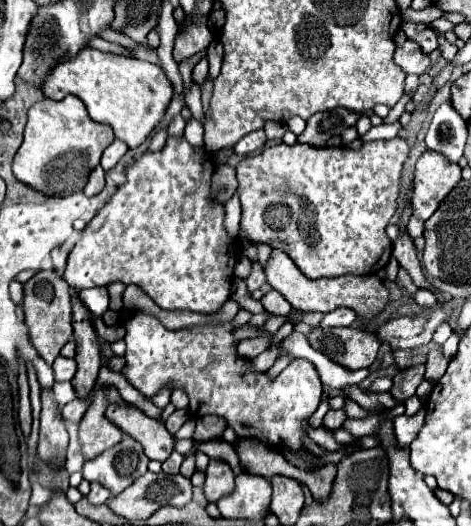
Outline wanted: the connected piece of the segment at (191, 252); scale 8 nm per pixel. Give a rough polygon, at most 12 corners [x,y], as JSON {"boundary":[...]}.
{"boundary":[[185,137],[125,165],[63,279],[217,313],[241,241]]}

